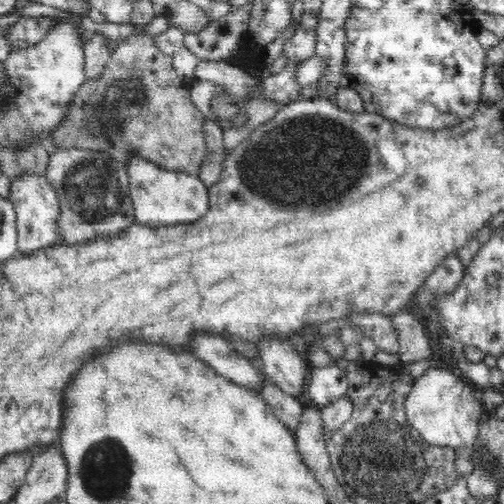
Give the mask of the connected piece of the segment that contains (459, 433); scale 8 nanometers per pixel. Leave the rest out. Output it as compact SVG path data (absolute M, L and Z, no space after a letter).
M430 367L421 377L415 378L405 400L405 415L407 416L407 422L421 434L421 437L429 445L450 446L454 450L455 448L461 448L461 450L469 452L474 449L473 454L482 455L479 454L479 446L477 446L479 422L484 418L481 400L482 388L474 385L468 386L453 373L453 370Z

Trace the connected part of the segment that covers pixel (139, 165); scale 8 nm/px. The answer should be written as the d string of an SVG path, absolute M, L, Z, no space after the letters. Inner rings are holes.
M132 156L126 160L129 177L129 195L133 202L136 223L152 228L191 223L204 216L210 208L209 188L196 176L169 171L158 167L149 159Z

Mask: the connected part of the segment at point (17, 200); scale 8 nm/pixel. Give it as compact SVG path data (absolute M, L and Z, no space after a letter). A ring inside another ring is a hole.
M22 174L16 178L16 182L10 184L10 196L15 215L17 218L17 247L18 251L30 254L40 247L53 247L59 242L57 238L58 229L56 226L59 217L59 200L56 190L52 184L38 174Z

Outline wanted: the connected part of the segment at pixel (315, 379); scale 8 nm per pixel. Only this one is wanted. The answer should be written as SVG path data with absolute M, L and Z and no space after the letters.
M333 363L310 370L306 382L308 396L319 409L344 396L349 385L346 373Z

